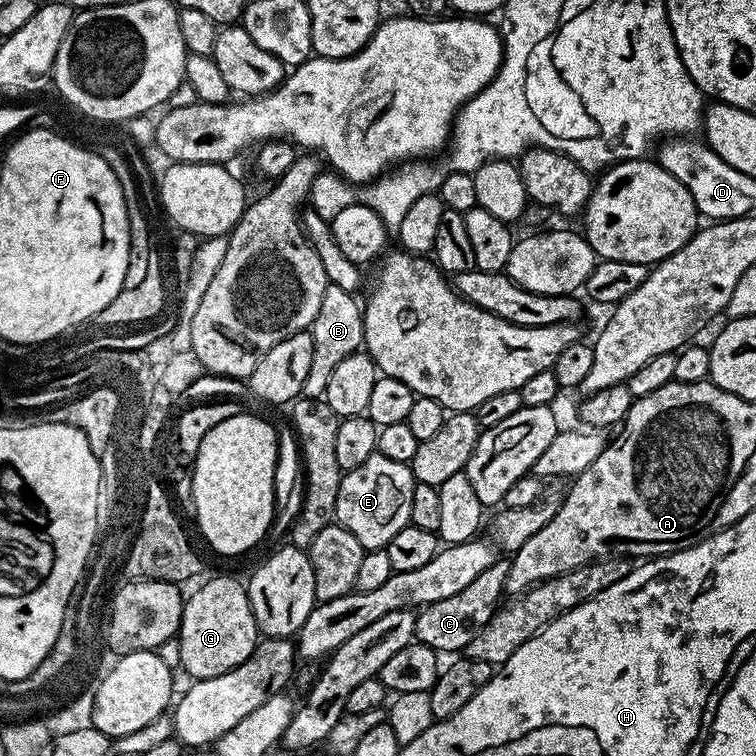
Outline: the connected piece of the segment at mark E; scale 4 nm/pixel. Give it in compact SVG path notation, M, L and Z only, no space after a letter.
M376 451L370 458L366 458L366 462L362 462L362 466L358 466L358 470L350 470L341 475L335 523L350 530L350 534L354 534L358 542L362 542L365 550L387 549L390 538L394 538L394 534L398 534L398 530L402 530L410 522L410 497L414 494L416 484L409 465L393 462L391 458L386 458Z

